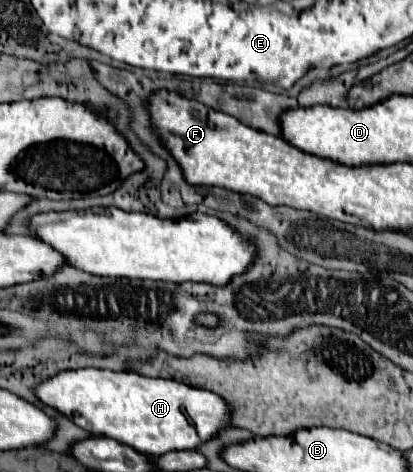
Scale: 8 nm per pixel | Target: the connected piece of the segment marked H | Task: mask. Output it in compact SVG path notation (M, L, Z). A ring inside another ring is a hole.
M78 368L78 370L62 370L54 378L48 378L34 390L34 394L50 408L56 408L68 420L72 420L82 430L88 430L94 436L108 436L142 454L164 454L170 450L194 450L204 440L216 436L216 432L228 426L228 406L226 402L202 388L186 386L176 380L164 378L148 378L136 372L114 372L102 368Z

